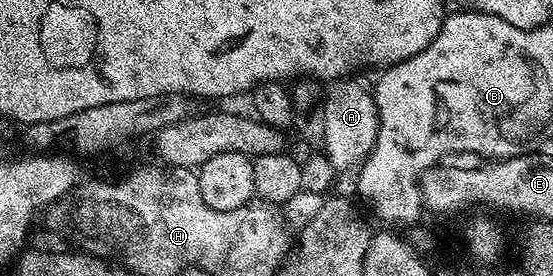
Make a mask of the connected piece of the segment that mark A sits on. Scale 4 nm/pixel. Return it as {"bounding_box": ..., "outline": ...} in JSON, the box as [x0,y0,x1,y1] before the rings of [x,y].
{"bounding_box":[321,76,380,173],"outline":[[[357,76],[345,77],[333,82],[325,92],[321,107],[323,109],[323,137],[322,151],[338,173],[352,165],[357,166],[364,158],[367,158],[377,141],[377,133],[380,128],[380,118],[377,113],[375,94],[371,92],[371,84],[366,83]]]}

